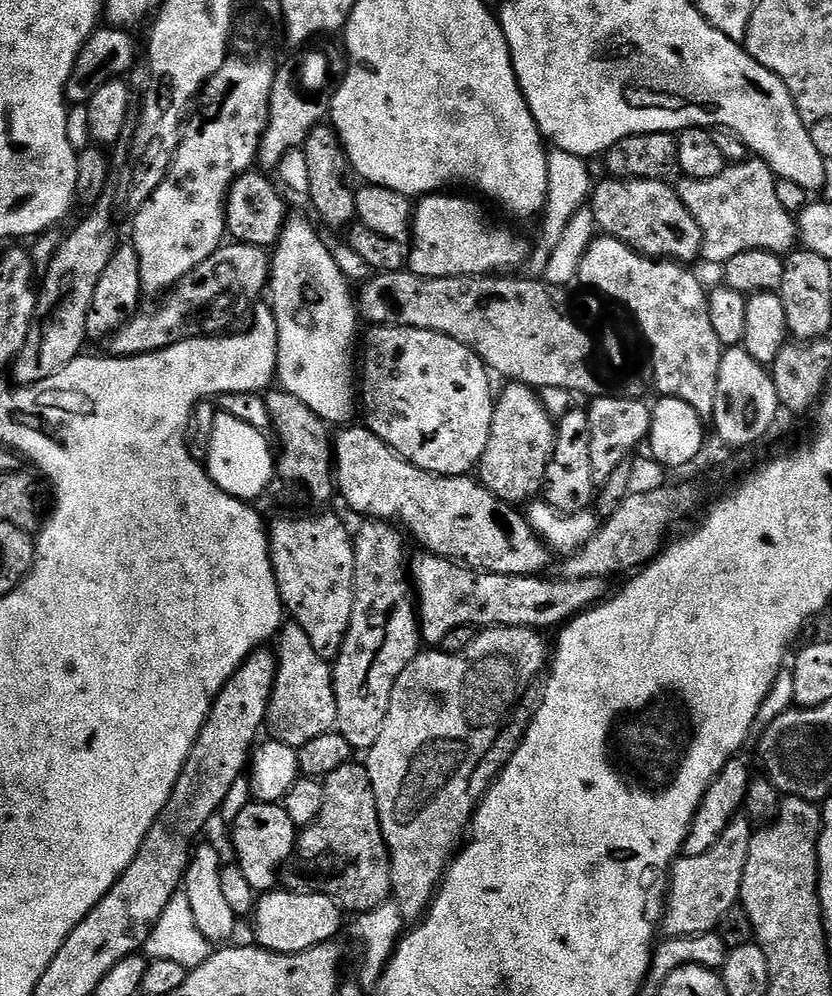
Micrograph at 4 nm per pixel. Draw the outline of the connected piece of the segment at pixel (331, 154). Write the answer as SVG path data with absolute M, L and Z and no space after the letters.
M322 122L314 130L310 130L303 151L310 172L310 188L306 196L308 200L312 199L312 208L317 216L315 219L328 228L347 229L356 220L357 185L352 184L352 180L354 181L352 163L340 135L336 133L335 128Z

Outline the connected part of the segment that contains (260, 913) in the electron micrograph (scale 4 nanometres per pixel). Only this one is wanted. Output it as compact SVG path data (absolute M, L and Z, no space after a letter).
M273 890L263 893L257 899L254 909L255 943L266 950L282 954L310 950L315 944L327 944L335 941L340 927L344 924L344 919L346 916L340 905L328 896Z

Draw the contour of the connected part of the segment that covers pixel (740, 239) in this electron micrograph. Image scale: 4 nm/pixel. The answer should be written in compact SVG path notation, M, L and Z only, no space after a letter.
M749 158L740 164L725 166L718 178L706 178L705 180L681 179L681 184L675 185L676 192L682 198L682 202L694 214L698 226L702 230L704 239L703 259L709 260L716 266L723 266L734 254L742 254L746 250L770 250L787 254L797 247L798 224L793 213L787 212L778 202L778 190L776 189L777 175L759 158Z

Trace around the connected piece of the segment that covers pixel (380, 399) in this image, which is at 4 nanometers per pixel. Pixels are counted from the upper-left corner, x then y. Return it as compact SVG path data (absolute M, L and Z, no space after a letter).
M376 326L371 331L362 340L362 412L364 408L367 428L406 462L422 470L439 476L469 475L479 465L486 442L490 442L494 391L484 361L462 346L462 342L430 330Z

